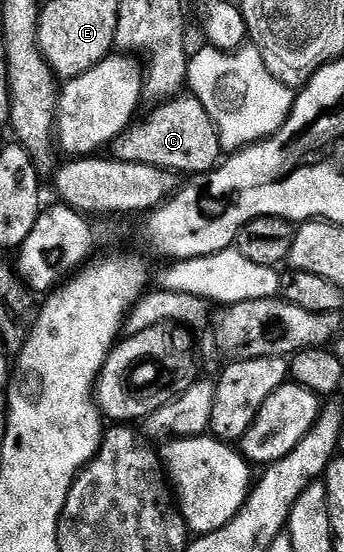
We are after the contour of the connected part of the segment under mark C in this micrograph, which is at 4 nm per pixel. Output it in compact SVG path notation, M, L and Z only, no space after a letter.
M183 92L177 98L155 105L153 109L143 122L135 121L113 142L113 157L119 162L159 166L162 170L173 170L182 176L209 174L219 165L224 151L218 129L199 98L195 98L193 93Z

